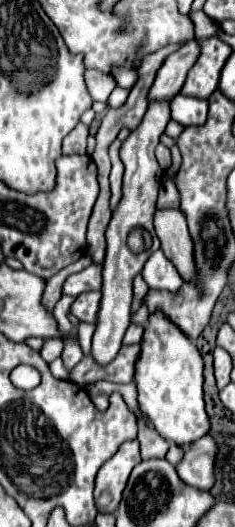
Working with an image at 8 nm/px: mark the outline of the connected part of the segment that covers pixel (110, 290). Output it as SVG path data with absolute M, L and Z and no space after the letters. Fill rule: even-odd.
M169 102L165 106L149 106L143 122L137 126L137 130L131 132L131 136L123 142L121 148L121 160L125 164L125 176L123 176L123 198L119 200L113 218L107 226L107 254L103 262L103 288L101 288L101 308L97 318L97 328L93 334L93 350L91 356L99 366L107 366L113 362L117 352L121 350L121 340L131 324L131 302L133 302L133 278L143 270L147 258L159 248L159 238L153 230L153 214L155 214L155 202L157 202L157 188L159 178L163 170L159 168L155 160L155 146L159 144L159 138L171 120L169 116ZM133 228L143 228L151 232L153 246L141 254L135 254L127 246L129 232Z

